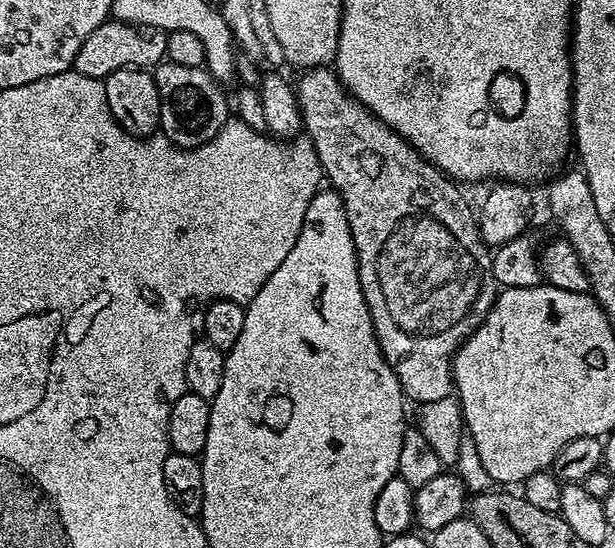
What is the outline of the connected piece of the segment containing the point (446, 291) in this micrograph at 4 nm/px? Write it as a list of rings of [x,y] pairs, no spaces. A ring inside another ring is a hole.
[[[332,68],[306,69],[300,76],[301,78],[295,81],[295,94],[297,107],[301,111],[303,133],[309,138],[319,155],[324,180],[340,195],[341,206],[347,211],[347,223],[351,227],[351,239],[355,243],[357,252],[357,270],[361,280],[361,290],[367,307],[371,311],[371,319],[381,353],[387,359],[391,371],[395,371],[401,384],[401,392],[410,402],[414,401],[418,406],[423,403],[435,403],[435,399],[443,399],[454,392],[453,357],[457,354],[457,348],[480,327],[483,319],[491,311],[493,300],[497,298],[499,286],[493,274],[493,253],[490,246],[481,240],[478,218],[475,216],[474,210],[473,213],[469,210],[464,195],[457,190],[459,185],[456,180],[446,177],[430,161],[426,161],[409,142],[400,137],[391,127],[387,127],[387,123],[383,123],[371,110],[363,107],[363,103],[350,97]]]

